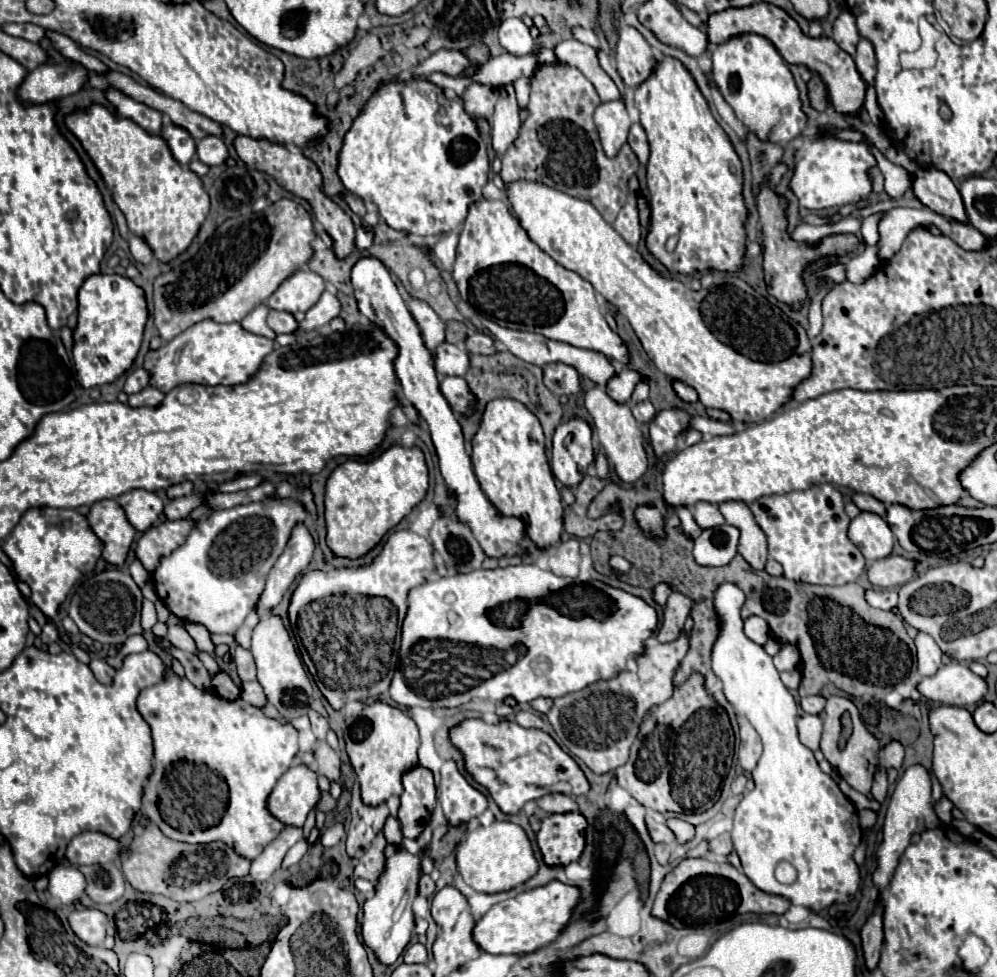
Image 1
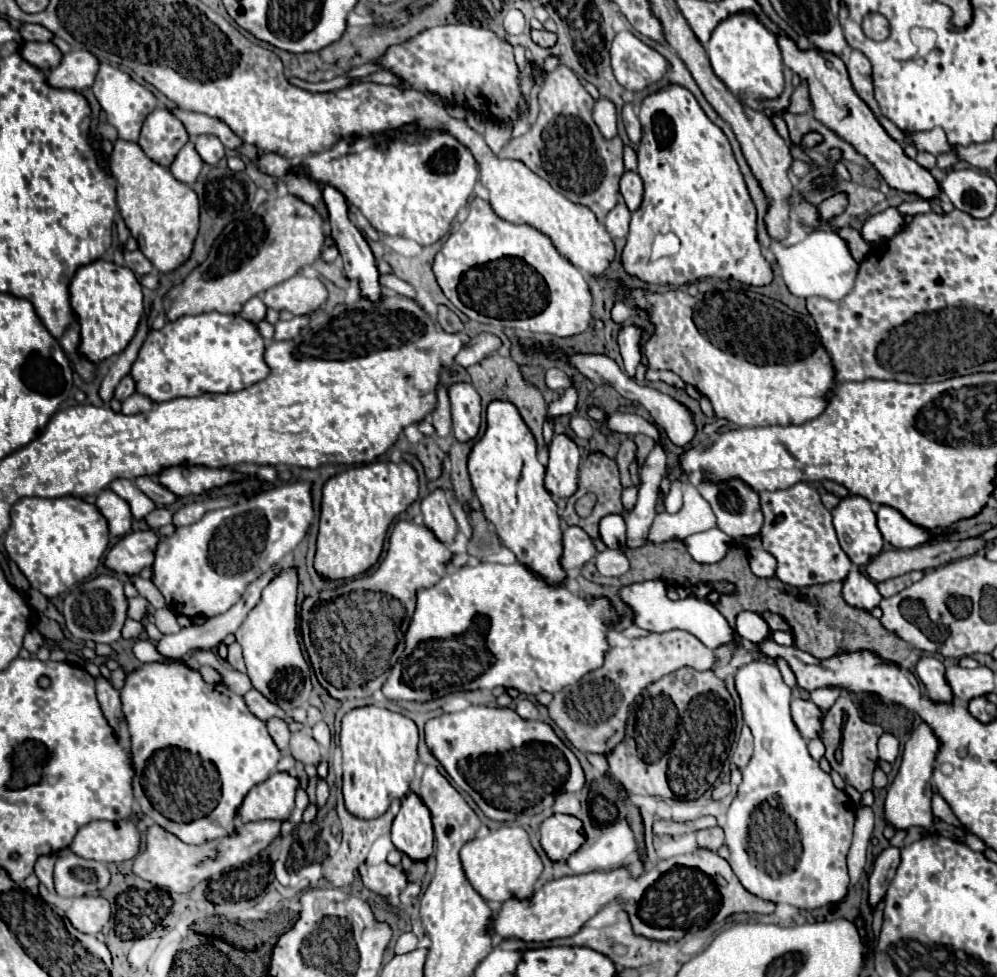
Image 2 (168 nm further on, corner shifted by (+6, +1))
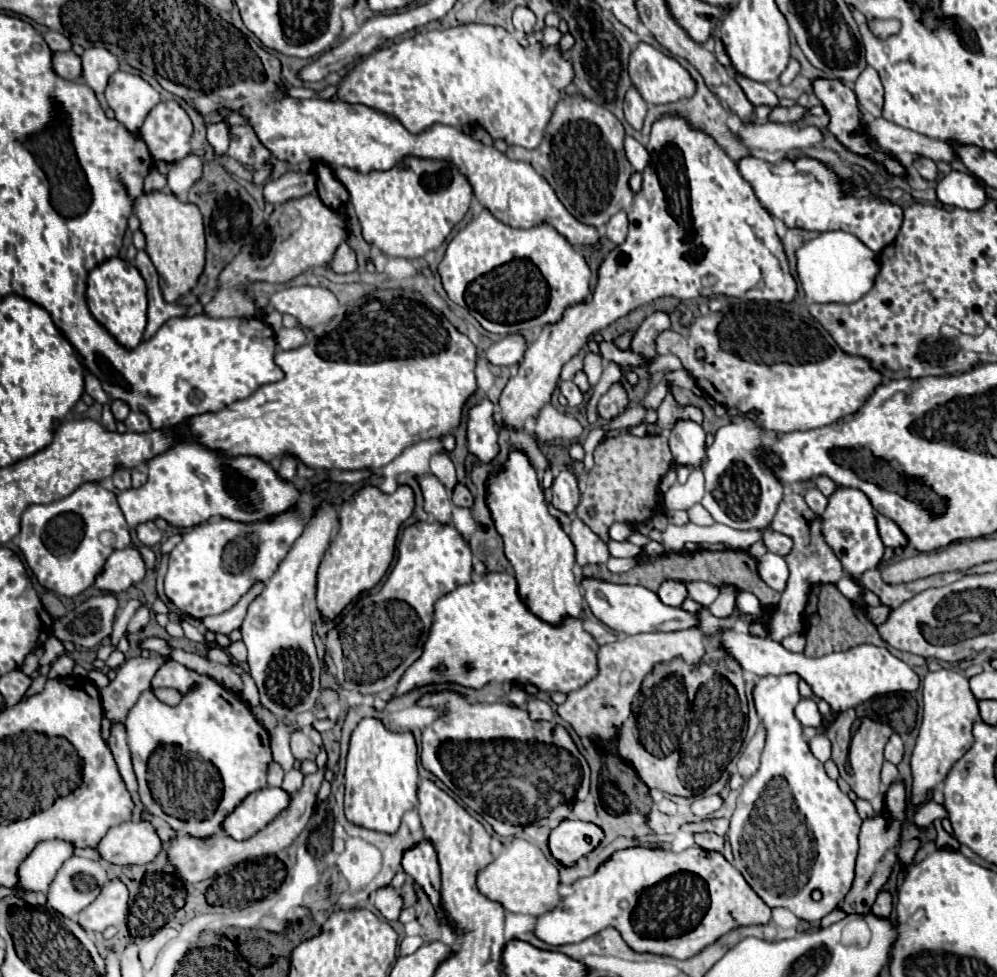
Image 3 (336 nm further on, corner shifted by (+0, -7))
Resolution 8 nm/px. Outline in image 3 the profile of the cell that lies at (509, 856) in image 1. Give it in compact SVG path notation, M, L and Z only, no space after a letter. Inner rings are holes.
M514 838L512 844L478 874L478 890L484 896L500 902L510 912L532 916L542 916L562 902L558 886L560 886L558 868L546 860L546 856L536 844L522 838Z

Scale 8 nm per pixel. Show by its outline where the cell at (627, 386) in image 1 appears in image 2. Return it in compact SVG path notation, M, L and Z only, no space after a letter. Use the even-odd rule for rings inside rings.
M624 326L618 334L618 344L620 344L620 352L624 358L628 376L634 376L636 366L640 362L640 334L642 332L634 326Z

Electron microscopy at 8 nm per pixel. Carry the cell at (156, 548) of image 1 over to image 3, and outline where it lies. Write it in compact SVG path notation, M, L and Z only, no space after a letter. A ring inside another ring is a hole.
M124 548L124 550L116 550L108 556L102 574L96 576L94 586L98 590L110 592L110 594L118 594L124 592L126 588L130 588L132 584L140 582L144 578L144 560L140 556L138 550L134 548Z

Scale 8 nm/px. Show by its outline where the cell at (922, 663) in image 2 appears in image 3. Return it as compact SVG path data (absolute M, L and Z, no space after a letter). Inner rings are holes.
M938 670L928 672L922 680L924 688L924 714L922 726L916 740L916 748L912 754L912 802L920 804L926 798L926 792L932 790L938 782L946 778L950 768L972 748L974 736L972 726L980 718L978 700L974 698L968 678L956 670Z

